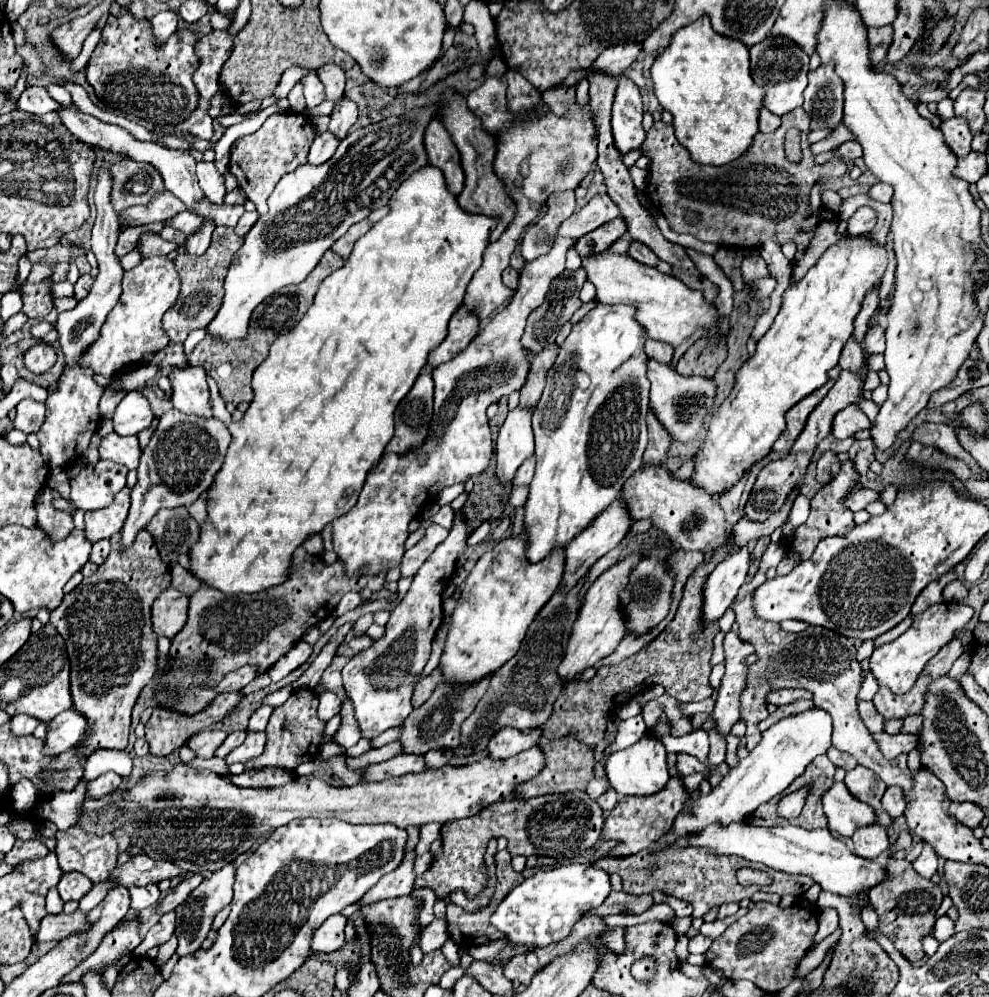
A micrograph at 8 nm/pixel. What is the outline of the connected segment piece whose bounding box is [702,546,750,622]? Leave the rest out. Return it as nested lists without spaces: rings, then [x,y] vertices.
[[[748,546],[738,548],[720,562],[704,584],[704,622],[712,622],[724,616],[730,608],[738,588],[744,584],[748,574],[750,550]]]

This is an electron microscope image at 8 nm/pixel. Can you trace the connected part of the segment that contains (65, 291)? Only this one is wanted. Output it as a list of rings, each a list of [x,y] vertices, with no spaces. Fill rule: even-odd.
[[[52,276],[50,278],[44,278],[44,284],[50,288],[52,296],[72,296],[74,294],[74,288],[68,280],[62,280],[62,282],[54,282]]]

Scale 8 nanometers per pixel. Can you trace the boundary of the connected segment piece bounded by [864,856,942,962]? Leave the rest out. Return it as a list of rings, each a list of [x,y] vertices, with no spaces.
[[[888,856],[886,860],[886,872],[888,880],[874,886],[870,890],[870,904],[878,914],[878,928],[876,932],[866,932],[866,938],[874,938],[878,934],[890,938],[896,946],[896,950],[910,962],[918,962],[924,956],[920,938],[924,934],[930,934],[934,926],[934,914],[942,902],[942,892],[936,884],[922,878],[908,860],[896,860],[894,856]]]

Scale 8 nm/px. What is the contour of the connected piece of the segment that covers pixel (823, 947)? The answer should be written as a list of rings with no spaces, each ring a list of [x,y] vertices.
[[[839,927],[835,932],[830,934],[828,938],[824,938],[824,942],[820,942],[814,950],[810,950],[800,962],[798,962],[798,966],[796,966],[796,972],[794,972],[794,980],[800,980],[800,978],[804,978],[804,976],[808,976],[822,960],[824,960],[824,956],[826,956],[826,950],[836,942],[836,940],[840,940],[840,936],[842,936],[842,930]]]

